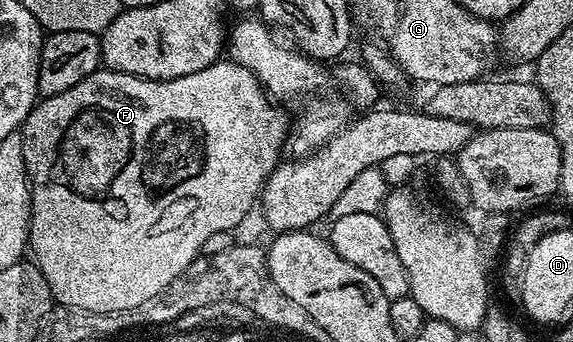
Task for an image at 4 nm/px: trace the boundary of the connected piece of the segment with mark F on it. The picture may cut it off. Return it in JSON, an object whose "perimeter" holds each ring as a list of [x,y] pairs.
{"perimeter":[[[232,60],[212,62],[199,72],[191,72],[191,76],[179,76],[175,80],[147,80],[98,68],[91,76],[79,80],[75,88],[67,88],[67,92],[59,92],[50,98],[42,97],[26,116],[25,124],[19,131],[19,141],[31,187],[31,254],[51,288],[54,303],[83,308],[96,314],[139,308],[147,304],[147,300],[159,296],[159,292],[163,292],[175,276],[185,271],[187,264],[195,261],[207,236],[234,230],[239,220],[243,220],[243,216],[258,205],[261,188],[269,179],[269,173],[282,161],[281,149],[287,146],[291,126],[289,130],[288,116],[276,105],[280,106],[267,93],[257,75]]]}

